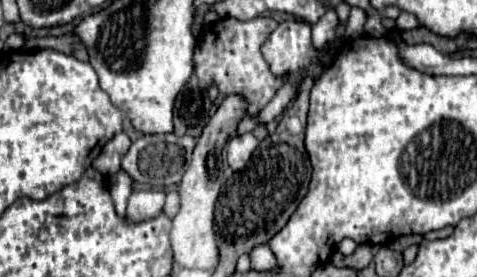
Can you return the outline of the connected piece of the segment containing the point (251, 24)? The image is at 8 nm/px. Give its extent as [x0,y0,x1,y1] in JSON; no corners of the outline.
[194,16,284,116]

